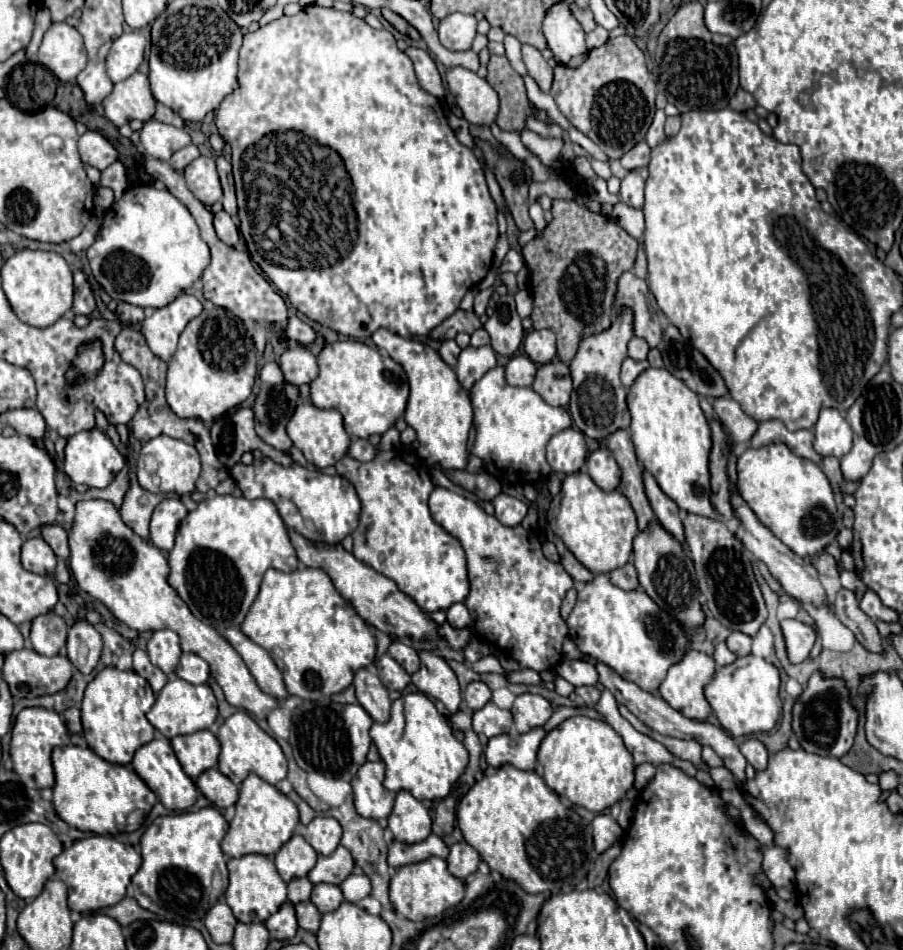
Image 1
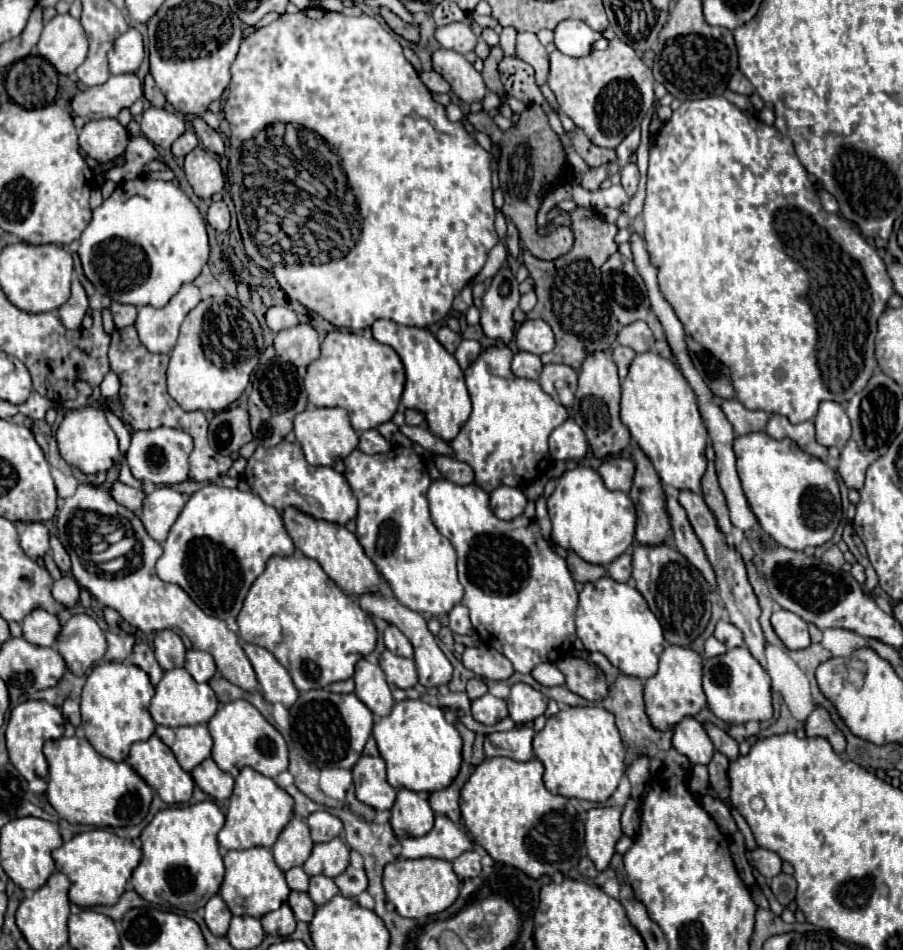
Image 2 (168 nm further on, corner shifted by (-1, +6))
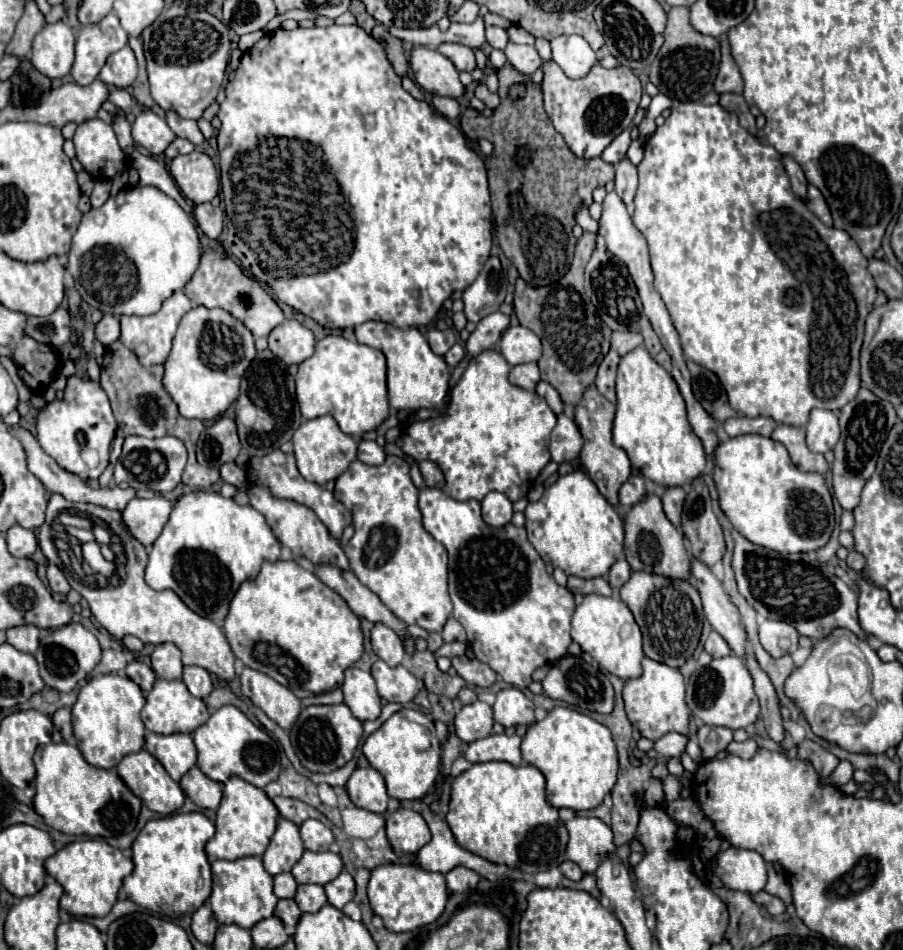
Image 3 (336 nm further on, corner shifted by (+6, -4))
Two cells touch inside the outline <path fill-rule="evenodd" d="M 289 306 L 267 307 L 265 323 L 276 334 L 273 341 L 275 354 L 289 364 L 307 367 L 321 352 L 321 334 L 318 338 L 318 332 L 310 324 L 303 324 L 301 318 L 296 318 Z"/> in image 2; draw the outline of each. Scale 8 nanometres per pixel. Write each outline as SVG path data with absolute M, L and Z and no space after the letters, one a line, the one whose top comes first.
M285 304L266 308L265 323L273 333L283 330L283 327L292 327L301 322L301 318L296 318L294 310L290 310L289 306Z
M303 322L283 327L273 341L275 354L297 367L307 367L321 352L321 334L318 338L318 332Z

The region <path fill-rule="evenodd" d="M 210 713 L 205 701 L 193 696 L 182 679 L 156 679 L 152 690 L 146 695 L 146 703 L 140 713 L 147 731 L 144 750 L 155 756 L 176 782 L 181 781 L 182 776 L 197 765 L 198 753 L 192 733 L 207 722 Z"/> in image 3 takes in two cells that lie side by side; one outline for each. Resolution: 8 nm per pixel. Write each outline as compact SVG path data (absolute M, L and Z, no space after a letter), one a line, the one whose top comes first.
M156 679L152 690L146 695L146 703L141 709L141 721L147 732L157 734L192 734L196 728L203 725L210 718L211 710L204 700L196 698L188 691L182 679L163 680Z
M147 732L144 750L155 756L176 782L181 781L182 776L197 765L198 753L192 734Z

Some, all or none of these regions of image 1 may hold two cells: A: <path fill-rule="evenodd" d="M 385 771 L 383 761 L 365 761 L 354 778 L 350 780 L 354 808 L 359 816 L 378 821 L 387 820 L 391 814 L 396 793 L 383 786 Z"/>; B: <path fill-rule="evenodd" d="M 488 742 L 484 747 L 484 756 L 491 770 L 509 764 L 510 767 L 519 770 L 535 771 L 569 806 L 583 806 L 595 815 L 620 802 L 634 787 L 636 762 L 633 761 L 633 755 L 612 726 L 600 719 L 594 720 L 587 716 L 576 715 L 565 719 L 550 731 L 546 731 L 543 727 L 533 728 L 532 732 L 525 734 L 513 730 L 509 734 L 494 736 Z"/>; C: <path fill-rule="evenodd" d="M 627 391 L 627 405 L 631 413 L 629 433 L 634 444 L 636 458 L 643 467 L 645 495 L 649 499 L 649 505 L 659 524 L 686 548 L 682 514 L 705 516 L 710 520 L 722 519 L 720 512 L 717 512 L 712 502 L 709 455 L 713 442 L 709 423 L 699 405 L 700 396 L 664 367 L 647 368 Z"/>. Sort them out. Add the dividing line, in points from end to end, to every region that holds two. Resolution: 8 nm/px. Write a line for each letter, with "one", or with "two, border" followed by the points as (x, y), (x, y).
A: one
B: two, border (548, 731), (540, 742), (536, 754), (535, 770)
C: two, border (643, 468), (677, 506), (681, 514)

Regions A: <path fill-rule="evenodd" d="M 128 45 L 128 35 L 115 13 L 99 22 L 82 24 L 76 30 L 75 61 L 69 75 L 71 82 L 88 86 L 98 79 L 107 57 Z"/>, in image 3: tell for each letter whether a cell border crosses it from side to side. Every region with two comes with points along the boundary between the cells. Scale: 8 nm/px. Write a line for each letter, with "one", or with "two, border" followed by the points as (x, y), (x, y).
A: one

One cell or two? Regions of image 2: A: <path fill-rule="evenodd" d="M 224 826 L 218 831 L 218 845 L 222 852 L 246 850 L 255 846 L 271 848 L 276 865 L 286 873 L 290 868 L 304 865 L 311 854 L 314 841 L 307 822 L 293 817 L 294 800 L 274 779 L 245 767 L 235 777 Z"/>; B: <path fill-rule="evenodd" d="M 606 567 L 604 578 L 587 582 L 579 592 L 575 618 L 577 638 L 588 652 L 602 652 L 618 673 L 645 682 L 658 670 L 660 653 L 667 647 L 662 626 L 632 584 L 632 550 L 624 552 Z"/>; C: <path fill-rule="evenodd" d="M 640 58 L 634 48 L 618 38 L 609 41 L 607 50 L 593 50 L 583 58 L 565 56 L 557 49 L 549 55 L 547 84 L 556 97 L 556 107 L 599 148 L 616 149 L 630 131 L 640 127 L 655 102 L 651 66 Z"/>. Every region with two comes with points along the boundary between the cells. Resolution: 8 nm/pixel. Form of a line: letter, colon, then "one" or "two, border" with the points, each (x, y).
A: two, border (293, 817), (285, 824), (271, 847)
B: two, border (606, 575), (617, 581), (631, 582)
C: one

